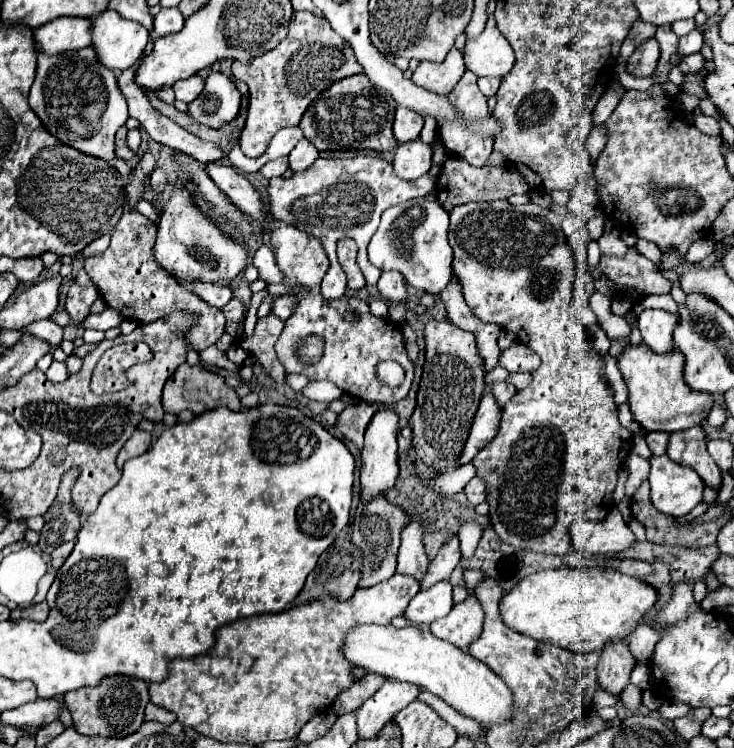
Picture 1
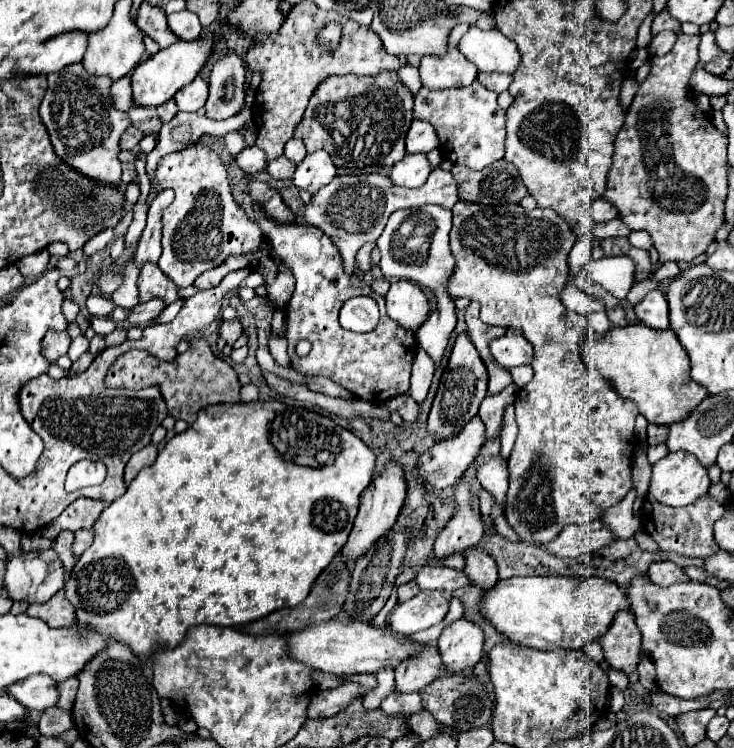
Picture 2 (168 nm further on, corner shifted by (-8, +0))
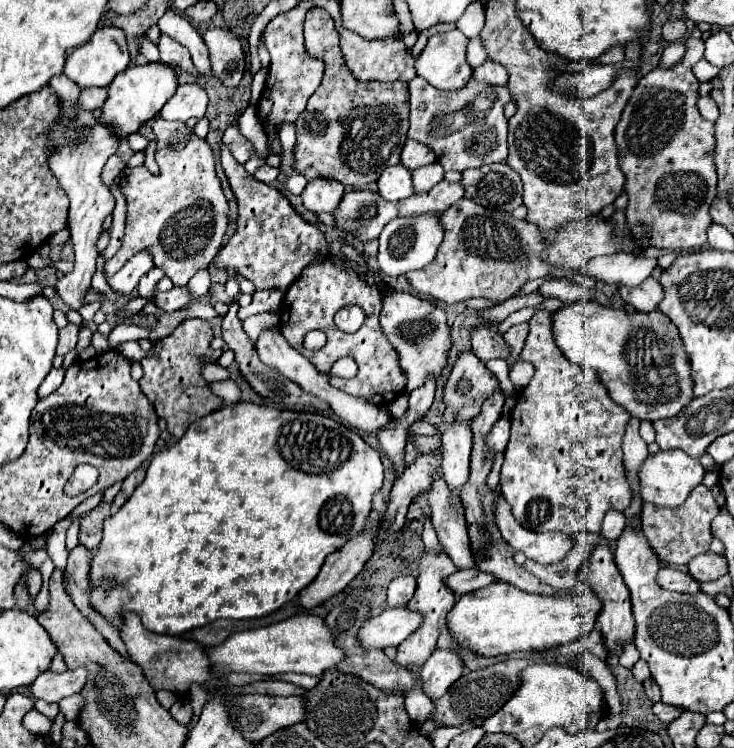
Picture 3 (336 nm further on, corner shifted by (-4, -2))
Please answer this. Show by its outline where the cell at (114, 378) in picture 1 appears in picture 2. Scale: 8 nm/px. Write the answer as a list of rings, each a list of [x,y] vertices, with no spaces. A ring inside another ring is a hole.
[[[192,339],[190,349],[176,357],[176,361],[166,362],[152,357],[142,349],[130,349],[122,353],[114,365],[106,373],[108,387],[126,387],[126,389],[142,389],[150,383],[158,383],[162,387],[162,397],[168,405],[168,413],[174,419],[184,419],[194,423],[200,409],[216,403],[240,403],[240,381],[234,369],[218,359],[206,339]]]

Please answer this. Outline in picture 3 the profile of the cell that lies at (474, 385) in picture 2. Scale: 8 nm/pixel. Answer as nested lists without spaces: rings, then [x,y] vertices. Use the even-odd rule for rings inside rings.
[[[462,353],[448,377],[444,389],[446,411],[460,421],[474,419],[484,399],[500,391],[496,375],[472,353]]]

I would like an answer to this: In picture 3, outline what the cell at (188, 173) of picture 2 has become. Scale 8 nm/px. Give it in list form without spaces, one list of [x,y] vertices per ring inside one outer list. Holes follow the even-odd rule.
[[[190,133],[188,141],[180,149],[156,149],[154,159],[158,163],[158,173],[152,173],[148,167],[140,165],[130,169],[124,179],[124,185],[120,185],[120,191],[126,197],[128,207],[126,229],[122,247],[110,261],[106,261],[104,269],[108,275],[114,275],[120,267],[124,267],[124,263],[132,255],[136,255],[138,251],[148,251],[154,257],[154,265],[164,269],[164,273],[172,279],[174,285],[182,287],[192,279],[196,271],[206,269],[218,253],[228,227],[228,201],[222,193],[220,181],[214,171],[212,149],[204,139],[198,139],[194,133]]]

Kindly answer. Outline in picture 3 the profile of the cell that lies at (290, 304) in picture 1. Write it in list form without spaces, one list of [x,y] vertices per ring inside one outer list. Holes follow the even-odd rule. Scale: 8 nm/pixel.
[[[226,145],[220,147],[220,163],[238,201],[238,219],[236,233],[228,239],[228,243],[220,251],[218,267],[222,269],[234,267],[238,273],[242,273],[248,281],[254,283],[256,291],[262,289],[286,291],[300,277],[300,271],[304,267],[330,253],[324,233],[316,225],[304,221],[276,187],[254,179],[244,169],[244,165],[240,165],[232,157]]]

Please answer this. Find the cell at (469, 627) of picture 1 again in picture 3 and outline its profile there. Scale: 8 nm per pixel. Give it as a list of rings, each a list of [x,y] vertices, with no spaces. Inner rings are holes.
[[[450,649],[434,651],[430,659],[424,663],[420,671],[422,679],[422,691],[428,695],[432,701],[440,699],[448,687],[462,675],[462,661],[458,653]]]

